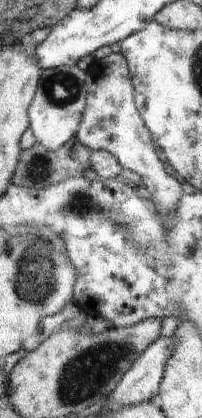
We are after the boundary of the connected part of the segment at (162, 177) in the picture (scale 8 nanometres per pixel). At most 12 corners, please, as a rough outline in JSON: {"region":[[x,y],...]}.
{"region":[[123,54],[94,58],[76,131],[135,171],[162,216],[183,195],[134,102]]}

